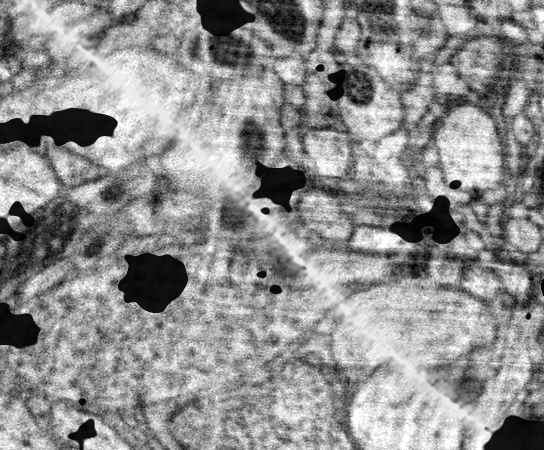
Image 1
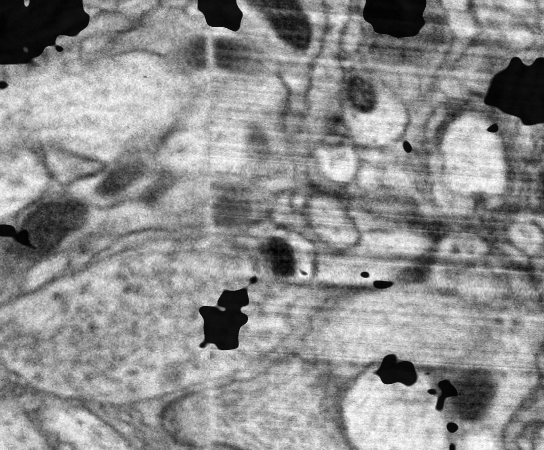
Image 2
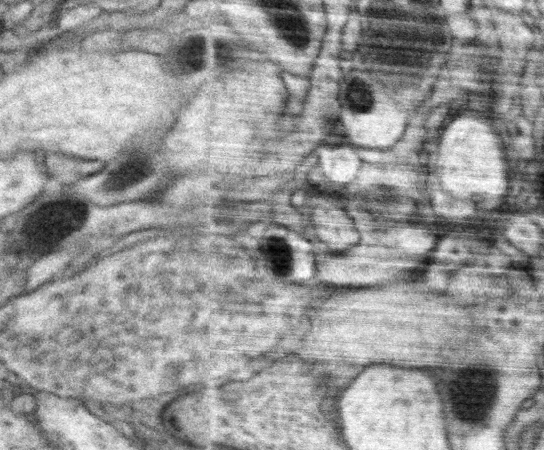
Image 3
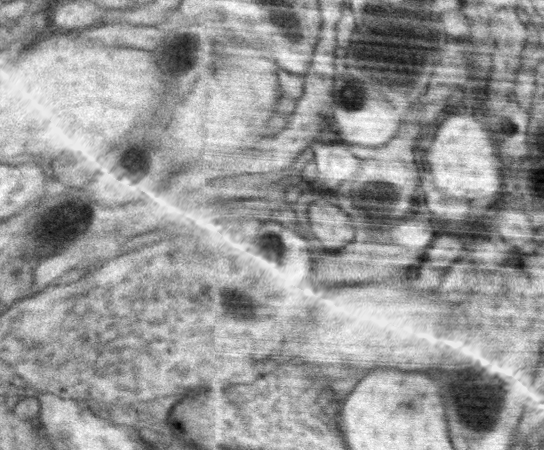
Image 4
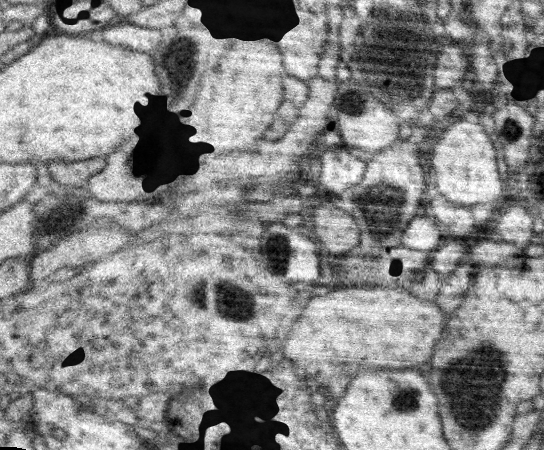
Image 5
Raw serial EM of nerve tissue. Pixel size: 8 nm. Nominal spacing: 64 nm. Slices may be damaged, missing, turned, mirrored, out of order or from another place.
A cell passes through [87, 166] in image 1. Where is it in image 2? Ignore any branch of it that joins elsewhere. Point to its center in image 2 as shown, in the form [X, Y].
[64, 167]

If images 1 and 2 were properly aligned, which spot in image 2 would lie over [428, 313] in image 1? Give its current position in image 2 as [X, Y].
[434, 318]

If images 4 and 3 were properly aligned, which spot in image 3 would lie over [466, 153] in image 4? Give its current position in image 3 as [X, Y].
[471, 156]

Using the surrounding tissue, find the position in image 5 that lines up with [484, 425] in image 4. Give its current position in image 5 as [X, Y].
[479, 422]

